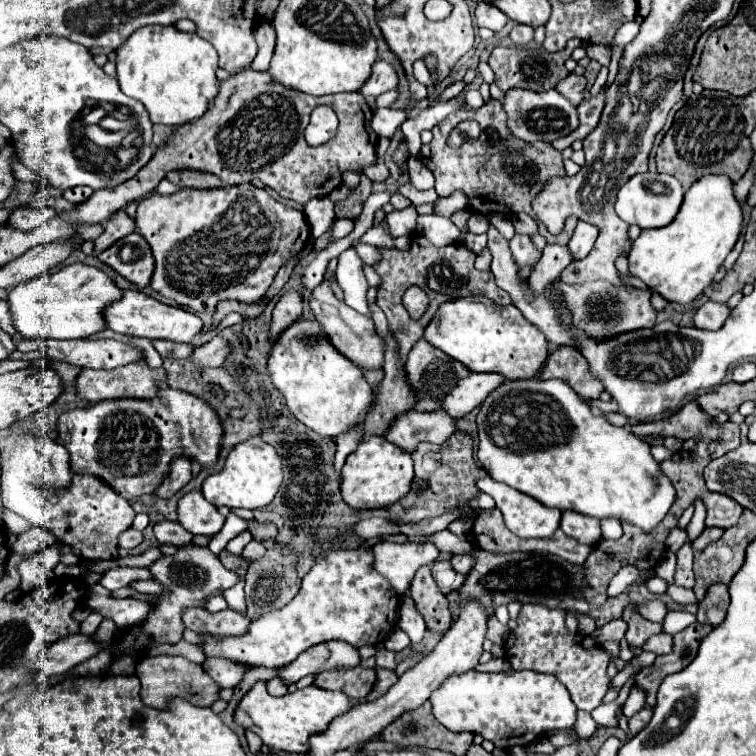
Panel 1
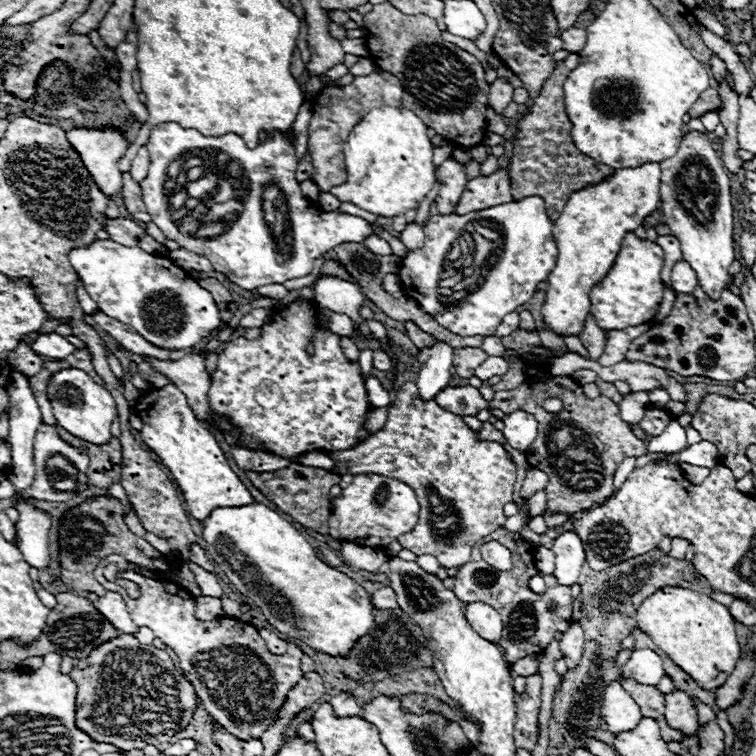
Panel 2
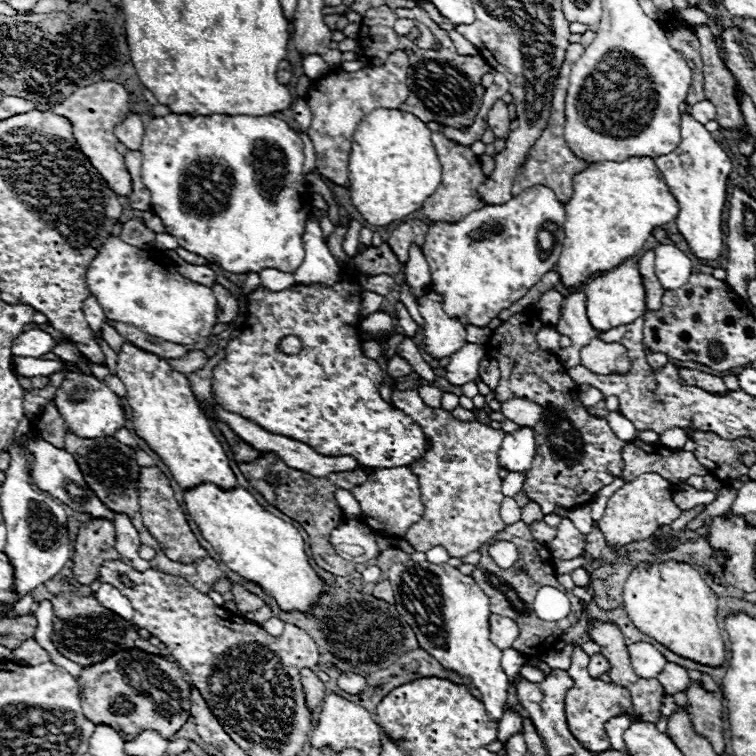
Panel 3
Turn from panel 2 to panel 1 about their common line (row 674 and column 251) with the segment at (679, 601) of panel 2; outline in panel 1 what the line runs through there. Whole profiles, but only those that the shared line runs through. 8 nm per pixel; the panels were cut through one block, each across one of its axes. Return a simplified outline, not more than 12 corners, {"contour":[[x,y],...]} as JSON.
{"contour":[[258,682],[234,720],[270,750],[308,754],[308,738],[352,708],[312,684],[282,698]]}

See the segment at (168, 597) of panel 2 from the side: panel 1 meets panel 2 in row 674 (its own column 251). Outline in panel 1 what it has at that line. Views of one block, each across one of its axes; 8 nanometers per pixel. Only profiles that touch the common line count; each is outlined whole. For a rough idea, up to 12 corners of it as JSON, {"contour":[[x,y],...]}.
{"contour":[[252,184],[152,194],[150,288],[210,316],[310,240]]}

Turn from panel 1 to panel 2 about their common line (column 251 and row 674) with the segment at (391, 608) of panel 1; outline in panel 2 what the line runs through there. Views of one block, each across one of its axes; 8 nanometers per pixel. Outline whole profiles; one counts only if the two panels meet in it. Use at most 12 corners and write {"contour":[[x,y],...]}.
{"contour":[[650,648],[634,650],[622,674],[640,684],[660,682],[662,658]]}

